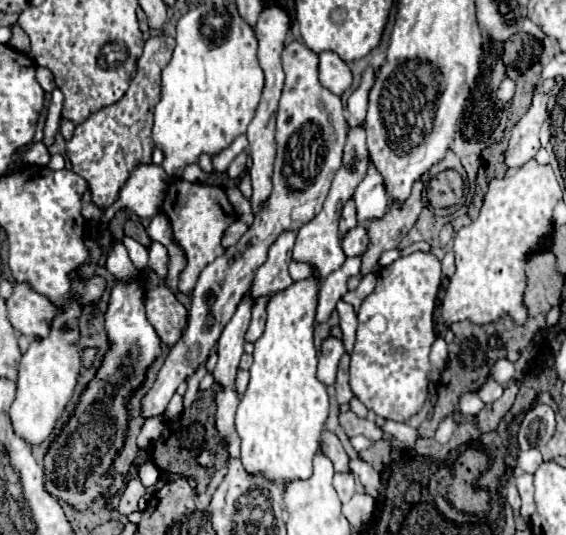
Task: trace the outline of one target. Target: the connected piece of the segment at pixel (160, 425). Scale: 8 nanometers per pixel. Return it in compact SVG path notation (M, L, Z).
M162 415L146 419L146 423L140 431L140 437L138 437L138 447L148 447L152 441L156 441L162 435L162 429L164 429L164 417Z

